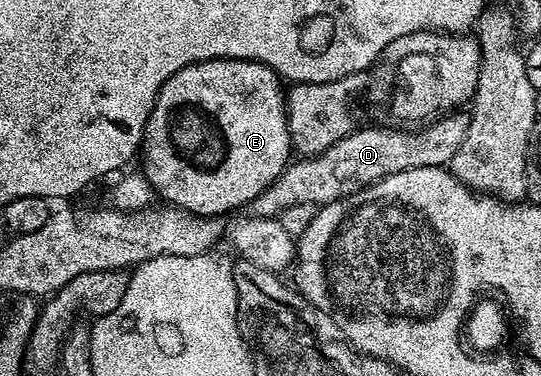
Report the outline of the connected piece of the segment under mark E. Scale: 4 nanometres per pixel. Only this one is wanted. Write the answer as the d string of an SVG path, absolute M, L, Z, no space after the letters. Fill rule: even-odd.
M208 59L202 63L192 63L179 73L175 73L163 84L165 95L157 95L154 109L157 115L151 115L145 126L145 137L141 141L140 154L145 155L143 174L149 180L154 192L161 195L168 204L183 208L199 216L224 216L224 211L233 211L236 207L249 205L257 195L267 190L284 173L291 157L289 141L289 122L285 116L286 92L281 91L283 80L277 72L262 63L252 63L249 59ZM177 103L201 103L201 107L209 107L217 119L221 119L221 127L225 127L225 135L229 135L229 159L225 159L225 167L217 171L217 175L197 175L197 171L189 171L181 159L173 159L173 151L169 151L169 139L165 139L165 119L169 119L169 111L177 107Z

